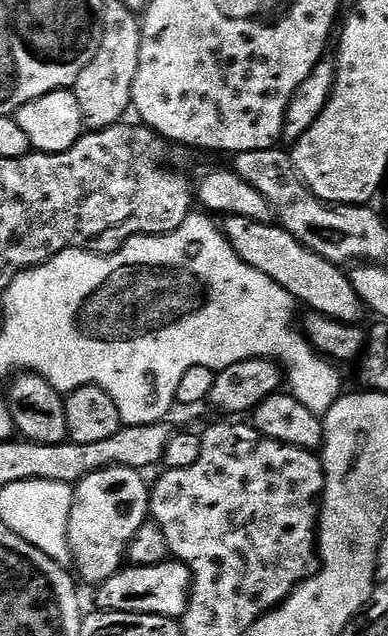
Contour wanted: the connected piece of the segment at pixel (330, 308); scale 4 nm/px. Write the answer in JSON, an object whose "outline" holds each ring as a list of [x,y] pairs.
{"outline":[[[227,216],[224,220],[224,231],[226,240],[232,246],[232,250],[236,250],[239,258],[248,262],[248,266],[260,270],[260,274],[268,274],[268,278],[272,278],[272,282],[284,286],[284,290],[288,290],[288,294],[293,296],[299,305],[307,304],[305,307],[309,311],[319,312],[328,318],[339,320],[345,324],[361,325],[363,323],[364,305],[356,294],[349,275],[339,265],[328,262],[324,258],[320,258],[320,254],[308,250],[300,241],[292,238],[292,234],[288,234],[285,228],[274,222],[258,224],[248,218]]]}

